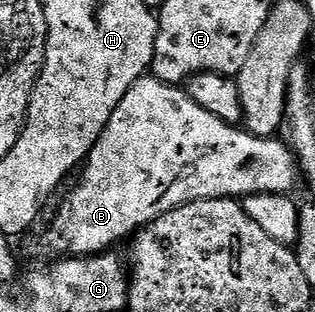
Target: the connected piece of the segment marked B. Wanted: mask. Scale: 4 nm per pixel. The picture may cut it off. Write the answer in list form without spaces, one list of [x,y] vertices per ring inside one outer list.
[[[152,75],[141,77],[131,87],[131,91],[127,91],[127,95],[123,95],[123,103],[119,103],[119,107],[115,107],[115,111],[111,115],[111,119],[107,123],[103,135],[97,140],[93,150],[89,152],[88,158],[83,165],[84,169],[85,174],[82,175],[81,182],[70,191],[69,198],[62,203],[61,210],[54,215],[53,222],[49,225],[49,230],[41,237],[42,247],[49,253],[57,253],[53,255],[68,255],[70,257],[92,257],[94,255],[100,255],[112,250],[114,248],[113,244],[116,241],[121,241],[124,237],[126,239],[132,238],[137,230],[145,228],[145,226],[151,224],[157,217],[161,217],[164,213],[172,209],[178,209],[181,205],[186,205],[192,201],[223,199],[224,197],[244,199],[256,193],[284,193],[289,195],[294,192],[292,189],[293,184],[297,181],[297,177],[299,181],[297,162],[293,160],[293,152],[284,141],[274,139],[273,137],[256,137],[244,128],[234,127],[230,122],[211,115],[211,111],[203,111],[203,107],[199,107],[199,103],[195,103],[195,99],[191,99],[184,88],[163,83],[159,79],[155,79]]]

